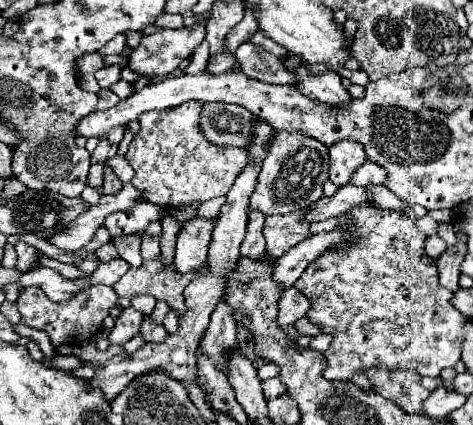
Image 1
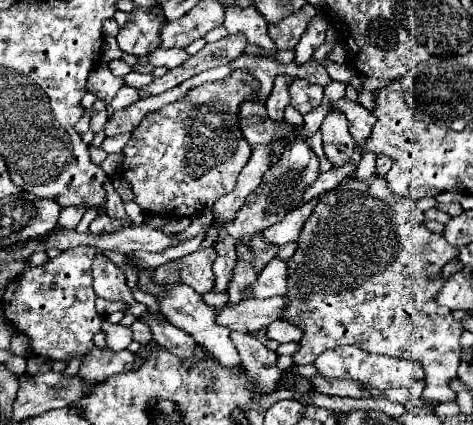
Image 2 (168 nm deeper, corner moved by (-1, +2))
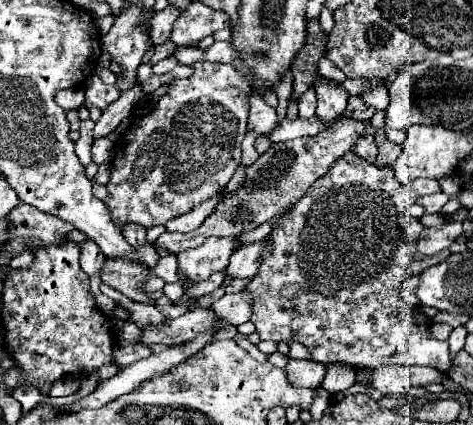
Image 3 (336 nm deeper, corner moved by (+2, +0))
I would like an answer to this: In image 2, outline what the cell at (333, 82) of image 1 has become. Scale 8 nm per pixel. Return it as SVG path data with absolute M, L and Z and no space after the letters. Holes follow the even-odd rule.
M348 98L338 100L332 106L332 110L338 110L338 112L346 114L346 118L348 118L348 132L352 134L354 144L358 148L362 148L362 142L368 140L374 124L376 124L376 116L370 110L366 110L364 106L356 104L356 102L350 102Z

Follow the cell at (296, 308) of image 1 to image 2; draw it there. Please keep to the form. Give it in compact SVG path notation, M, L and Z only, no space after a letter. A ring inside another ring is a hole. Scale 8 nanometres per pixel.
M286 296L270 300L242 300L242 304L226 304L218 310L218 324L238 332L258 332L278 320L286 306Z

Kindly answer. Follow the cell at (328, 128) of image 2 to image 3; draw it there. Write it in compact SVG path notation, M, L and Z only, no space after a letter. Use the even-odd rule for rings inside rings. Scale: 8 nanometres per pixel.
M317 82L315 84L317 92L317 116L323 124L333 126L341 114L345 112L347 106L347 92L331 82Z

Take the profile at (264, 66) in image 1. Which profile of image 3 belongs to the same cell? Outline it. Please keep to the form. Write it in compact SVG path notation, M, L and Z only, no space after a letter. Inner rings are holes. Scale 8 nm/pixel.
M309 88L309 90L299 98L299 118L311 118L311 116L315 116L315 108L317 108L315 88Z

